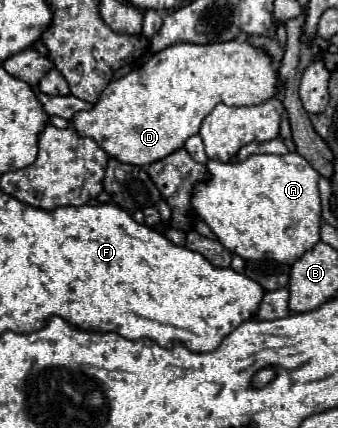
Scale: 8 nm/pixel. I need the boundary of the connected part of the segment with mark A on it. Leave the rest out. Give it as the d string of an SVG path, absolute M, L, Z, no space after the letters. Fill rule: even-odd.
M296 151L288 155L250 155L248 159L234 163L210 159L206 163L206 171L210 171L208 179L198 181L192 189L192 209L204 219L216 239L234 255L240 255L248 261L268 257L292 265L296 259L302 257L302 253L310 251L320 241L320 175Z

